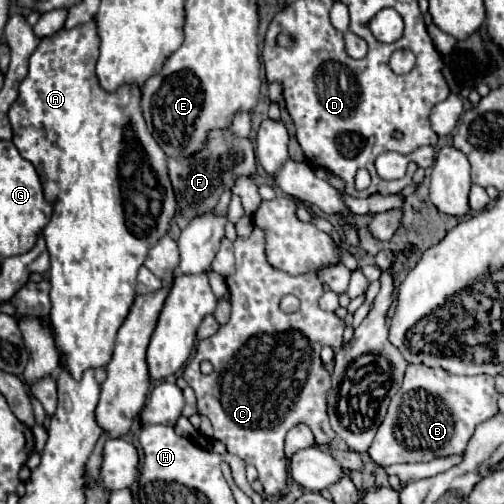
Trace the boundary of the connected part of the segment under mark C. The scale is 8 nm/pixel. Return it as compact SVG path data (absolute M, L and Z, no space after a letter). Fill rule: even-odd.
M254 227L250 237L234 241L236 273L226 277L230 289L232 317L216 335L204 339L196 347L194 359L184 367L182 377L196 393L198 415L210 419L214 439L226 445L226 451L256 465L264 493L278 497L286 489L286 433L304 423L312 429L318 445L334 443L336 433L328 425L326 401L330 389L330 373L320 361L324 345L342 347L344 323L318 307L324 287L318 275L286 275L274 269L264 255L264 233ZM294 293L300 299L296 313L284 313L280 299ZM208 359L220 383L200 379L200 361Z

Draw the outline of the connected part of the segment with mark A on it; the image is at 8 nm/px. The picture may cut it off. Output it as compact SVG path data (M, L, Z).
M96 21L74 29L60 29L44 37L30 57L28 77L20 83L20 95L10 109L12 141L20 155L28 159L44 185L46 199L54 203L44 239L50 251L50 319L56 331L56 345L62 349L62 367L80 379L88 367L108 365L112 359L116 333L136 297L136 275L148 249L170 231L176 213L176 197L168 177L166 155L154 141L140 109L140 85L120 85L108 93L96 77L100 37Z

